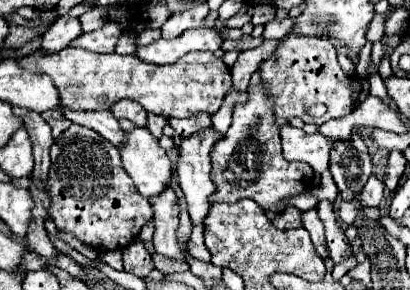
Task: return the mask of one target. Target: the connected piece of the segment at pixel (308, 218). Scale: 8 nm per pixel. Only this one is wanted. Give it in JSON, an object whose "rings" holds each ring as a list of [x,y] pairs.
{"rings":[[[309,209],[309,211],[303,211],[303,227],[309,231],[309,235],[311,235],[311,241],[313,241],[313,245],[315,245],[315,249],[317,249],[317,253],[325,259],[327,257],[327,245],[325,245],[325,231],[323,231],[323,223],[319,221],[319,217],[317,217],[317,211],[315,209]]]}

